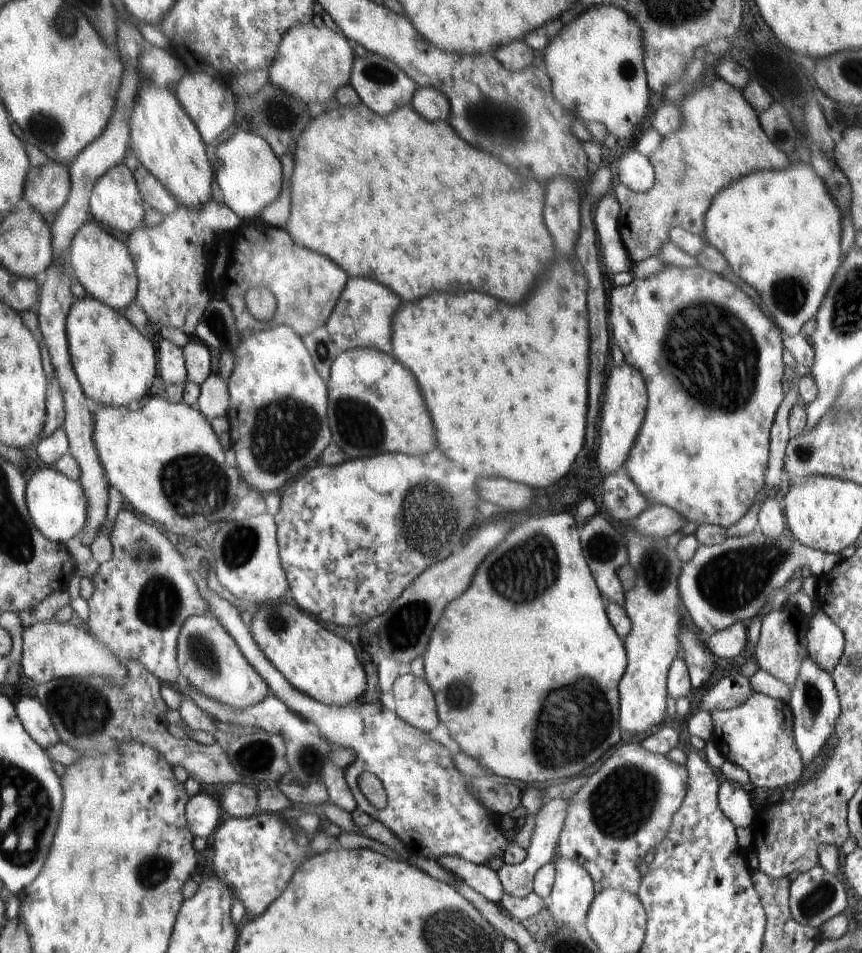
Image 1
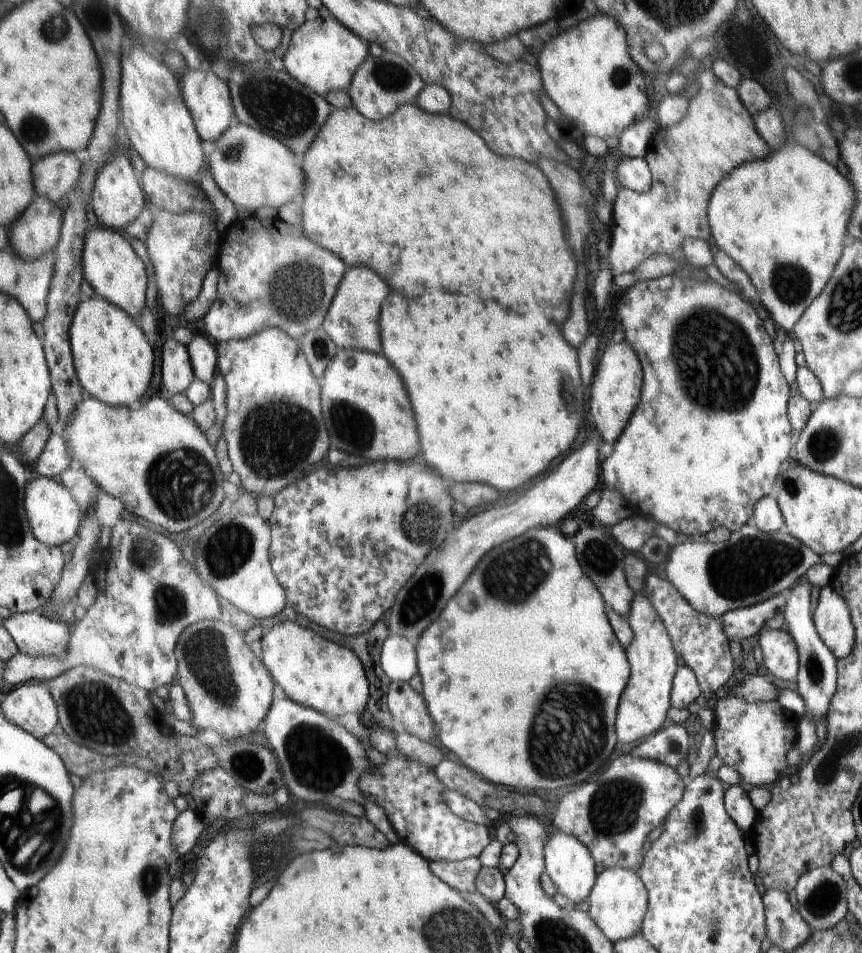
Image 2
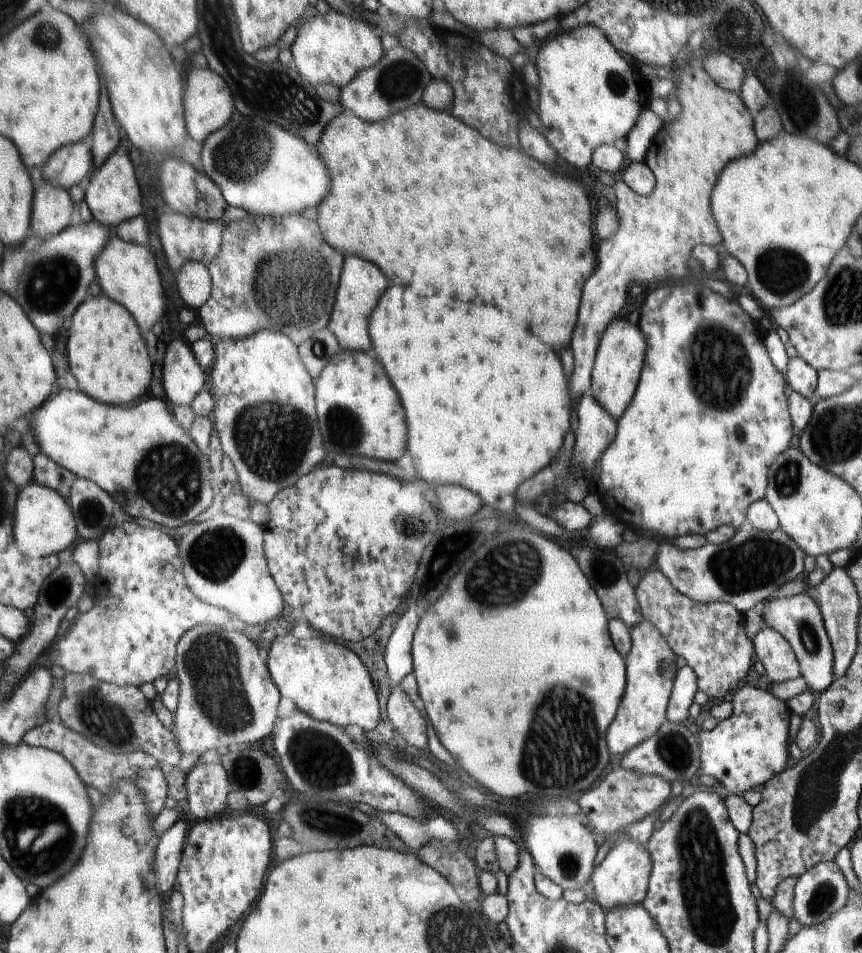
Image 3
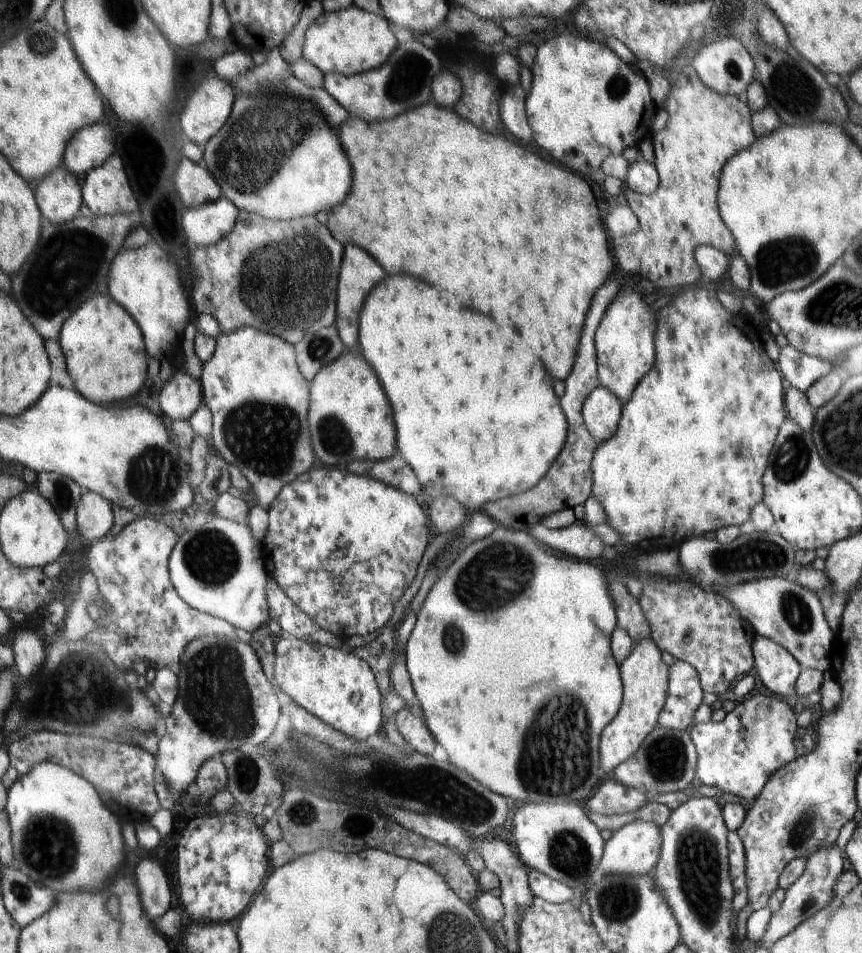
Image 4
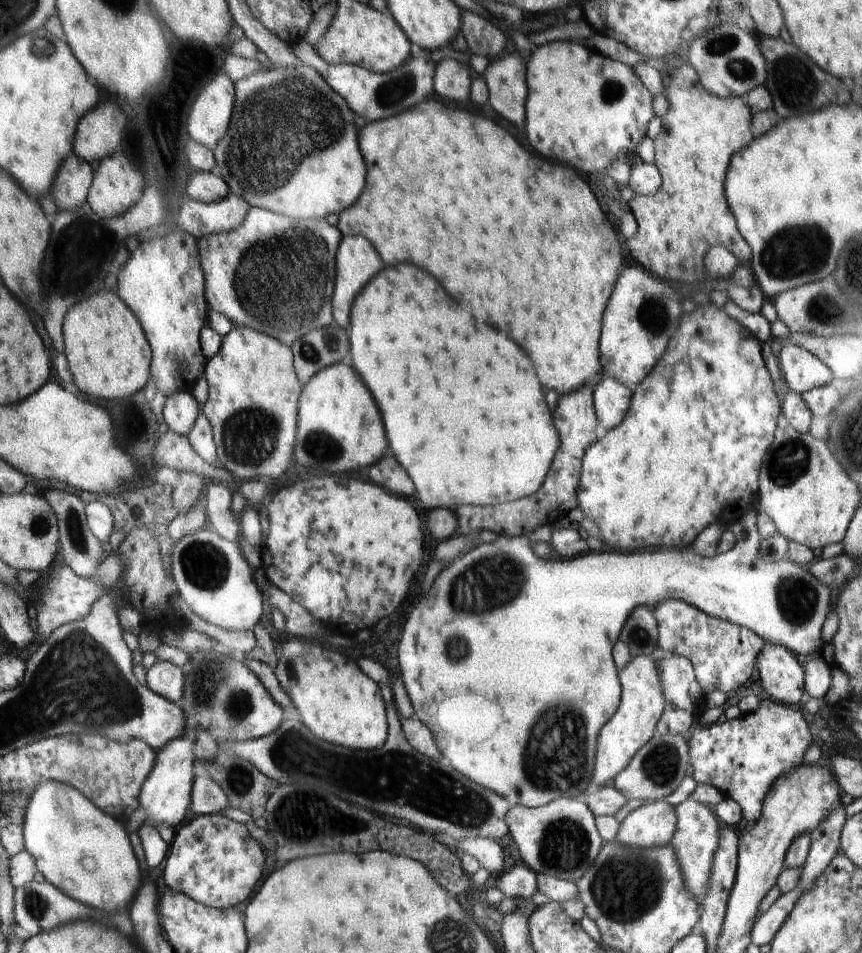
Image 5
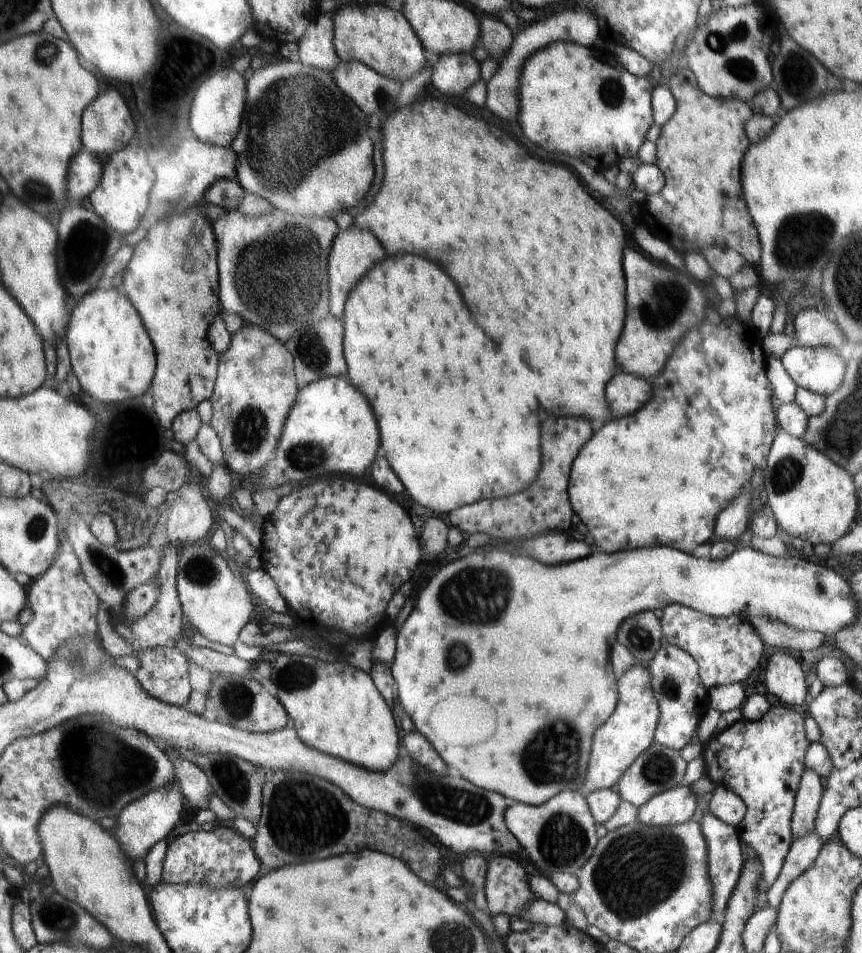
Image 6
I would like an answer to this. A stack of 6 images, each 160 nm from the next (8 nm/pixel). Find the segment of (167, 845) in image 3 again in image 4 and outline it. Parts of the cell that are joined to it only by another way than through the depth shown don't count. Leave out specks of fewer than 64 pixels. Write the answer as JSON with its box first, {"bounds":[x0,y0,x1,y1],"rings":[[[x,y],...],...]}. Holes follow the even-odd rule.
{"bounds":[134,858,172,918],"rings":[[[144,858],[135,866],[134,874],[140,888],[140,898],[144,898],[144,910],[150,918],[162,916],[172,902],[172,892],[168,875],[159,860]]]}

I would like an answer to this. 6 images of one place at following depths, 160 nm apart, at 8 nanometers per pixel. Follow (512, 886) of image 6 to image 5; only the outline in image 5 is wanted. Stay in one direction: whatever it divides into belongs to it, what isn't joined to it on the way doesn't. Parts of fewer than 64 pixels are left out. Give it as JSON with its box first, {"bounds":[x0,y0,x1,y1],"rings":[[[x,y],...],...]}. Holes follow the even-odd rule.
{"bounds":[453,837,504,878],"rings":[[[466,837],[453,847],[460,848],[464,854],[476,857],[482,868],[489,870],[490,876],[498,878],[502,874],[504,854],[498,842],[488,837]]]}

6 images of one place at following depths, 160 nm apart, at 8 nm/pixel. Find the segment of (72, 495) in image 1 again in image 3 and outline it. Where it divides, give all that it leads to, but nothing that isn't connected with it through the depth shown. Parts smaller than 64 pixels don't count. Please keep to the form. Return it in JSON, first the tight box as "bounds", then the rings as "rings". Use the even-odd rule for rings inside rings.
{"bounds":[15,482,78,558],"rings":[[[36,482],[24,485],[19,490],[18,501],[16,501],[15,537],[19,549],[32,558],[57,555],[60,550],[68,548],[78,538],[74,519],[70,502],[62,498],[57,490]]]}

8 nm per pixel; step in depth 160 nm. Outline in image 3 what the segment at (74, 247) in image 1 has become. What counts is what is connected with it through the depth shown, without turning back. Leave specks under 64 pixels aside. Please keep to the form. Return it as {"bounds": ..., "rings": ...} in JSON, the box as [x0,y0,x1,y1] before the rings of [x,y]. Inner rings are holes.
{"bounds":[96,236,164,332],"rings":[[[116,236],[112,238],[112,244],[106,244],[98,260],[96,260],[96,279],[107,297],[117,303],[123,303],[132,314],[136,314],[136,322],[148,332],[164,314],[164,292],[160,284],[160,274],[156,268],[154,256],[137,244],[128,244],[124,239]]]}

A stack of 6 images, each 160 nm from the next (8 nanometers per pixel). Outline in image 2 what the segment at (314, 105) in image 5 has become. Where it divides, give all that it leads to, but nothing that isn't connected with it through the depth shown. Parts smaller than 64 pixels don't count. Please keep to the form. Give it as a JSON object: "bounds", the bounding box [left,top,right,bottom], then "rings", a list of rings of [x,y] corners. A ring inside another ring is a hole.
{"bounds":[208,120,306,213],"rings":[[[233,120],[226,133],[208,148],[214,182],[232,200],[235,208],[258,213],[274,212],[294,196],[300,199],[306,189],[302,180],[304,170],[296,164],[294,152],[279,139],[238,120]]]}

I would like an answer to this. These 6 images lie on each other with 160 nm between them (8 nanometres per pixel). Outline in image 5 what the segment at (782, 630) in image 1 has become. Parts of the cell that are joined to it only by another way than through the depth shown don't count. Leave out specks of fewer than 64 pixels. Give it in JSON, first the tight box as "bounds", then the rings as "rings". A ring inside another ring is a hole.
{"bounds":[758,644,804,704],"rings":[[[764,644],[758,656],[761,682],[773,701],[798,704],[804,696],[804,670],[784,646]]]}

